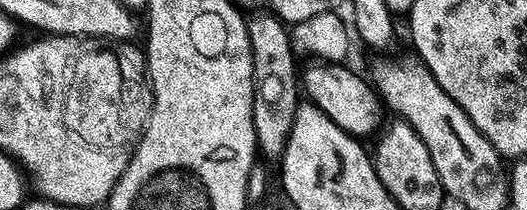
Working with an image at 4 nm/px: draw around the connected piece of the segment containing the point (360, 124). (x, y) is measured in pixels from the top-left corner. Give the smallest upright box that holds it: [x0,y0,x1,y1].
[301,64,385,139]

